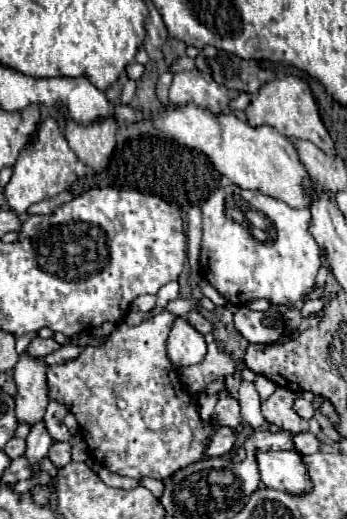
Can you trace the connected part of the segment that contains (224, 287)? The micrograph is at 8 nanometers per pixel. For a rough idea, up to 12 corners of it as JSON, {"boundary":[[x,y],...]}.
{"boundary":[[236,184],[202,204],[200,274],[292,306],[322,266],[310,210]]}

